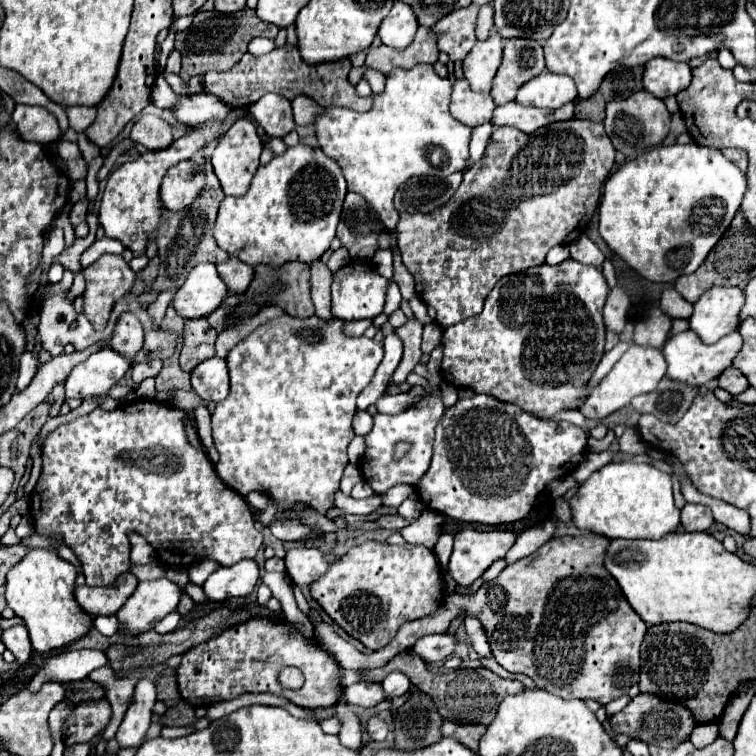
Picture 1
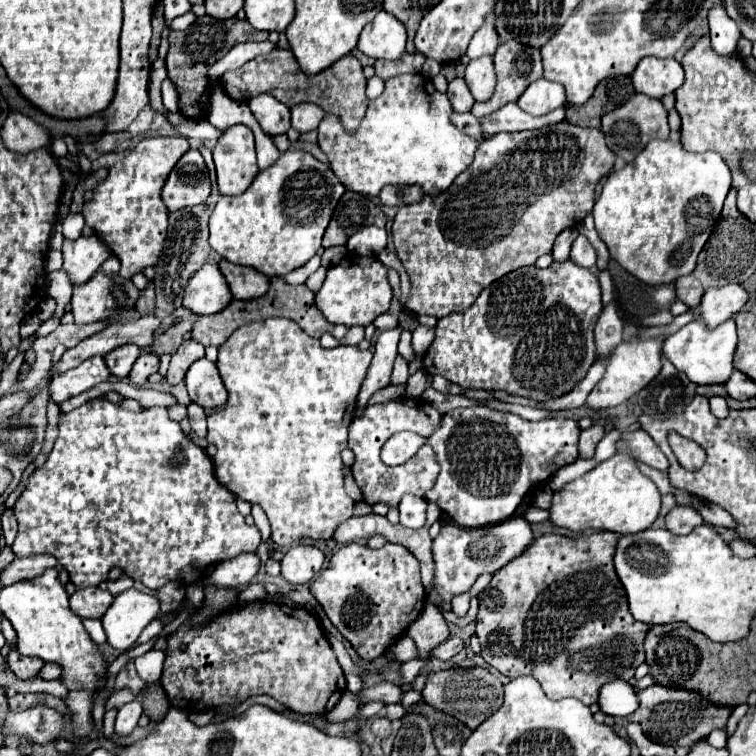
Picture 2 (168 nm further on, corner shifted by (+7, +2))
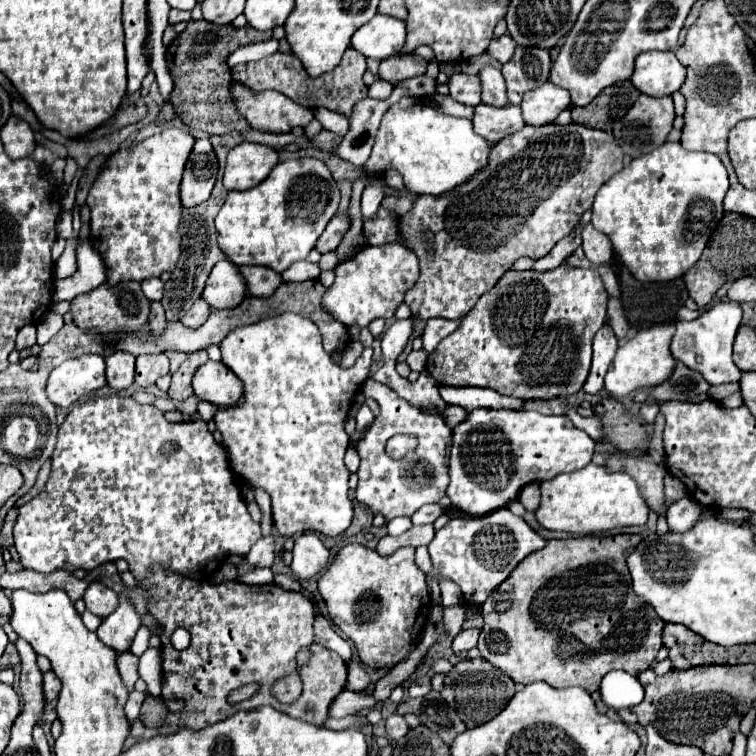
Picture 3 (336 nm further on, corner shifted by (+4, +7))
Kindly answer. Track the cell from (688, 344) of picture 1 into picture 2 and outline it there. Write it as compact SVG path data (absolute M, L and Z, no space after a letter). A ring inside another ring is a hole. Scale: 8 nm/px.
M733 319L721 323L713 331L709 331L701 321L691 321L685 327L681 327L677 333L669 335L663 343L665 357L697 385L725 383L733 371L735 351L737 351L737 331Z

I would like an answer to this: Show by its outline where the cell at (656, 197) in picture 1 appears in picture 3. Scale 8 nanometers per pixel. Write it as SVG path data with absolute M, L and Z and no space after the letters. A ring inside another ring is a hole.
M664 142L654 152L634 158L630 166L614 174L596 194L592 206L592 224L604 232L622 264L640 282L670 282L696 264L708 238L722 220L722 200L728 192L728 172L716 154L690 152L676 142Z

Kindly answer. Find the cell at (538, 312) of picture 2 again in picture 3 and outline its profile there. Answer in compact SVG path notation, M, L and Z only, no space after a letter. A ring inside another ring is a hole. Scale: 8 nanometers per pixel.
M560 264L548 272L506 272L466 314L460 326L448 334L428 356L426 370L438 384L480 386L520 400L552 400L576 394L590 372L592 338L606 322L608 294L596 270Z

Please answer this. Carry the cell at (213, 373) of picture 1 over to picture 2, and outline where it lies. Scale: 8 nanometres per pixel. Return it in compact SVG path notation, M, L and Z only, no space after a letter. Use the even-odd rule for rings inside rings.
M205 357L189 367L185 383L191 401L205 409L217 409L227 401L227 389L219 377L217 365Z

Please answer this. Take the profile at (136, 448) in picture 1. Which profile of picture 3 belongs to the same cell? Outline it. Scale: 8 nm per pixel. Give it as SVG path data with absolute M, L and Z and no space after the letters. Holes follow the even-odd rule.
M116 394L96 398L96 400L90 400L84 404L76 404L72 408L72 412L66 416L66 420L58 432L56 452L52 456L52 476L40 496L30 500L26 506L18 508L18 520L14 526L14 542L16 542L16 550L20 554L20 562L24 568L32 568L36 572L54 572L54 570L64 568L68 572L74 572L78 568L94 570L96 566L100 566L104 562L116 562L116 560L124 558L130 564L130 572L134 574L136 580L146 578L152 564L162 564L176 574L182 574L182 576L188 576L194 580L202 580L210 572L214 572L228 556L232 556L232 554L246 556L248 550L256 544L256 540L260 536L262 536L260 524L250 518L250 514L246 510L246 502L242 500L240 488L234 484L234 474L228 464L228 454L226 454L224 446L214 440L214 436L210 434L204 420L172 424L164 418L164 414L158 408L144 406L144 404L138 404L134 398L122 398Z

